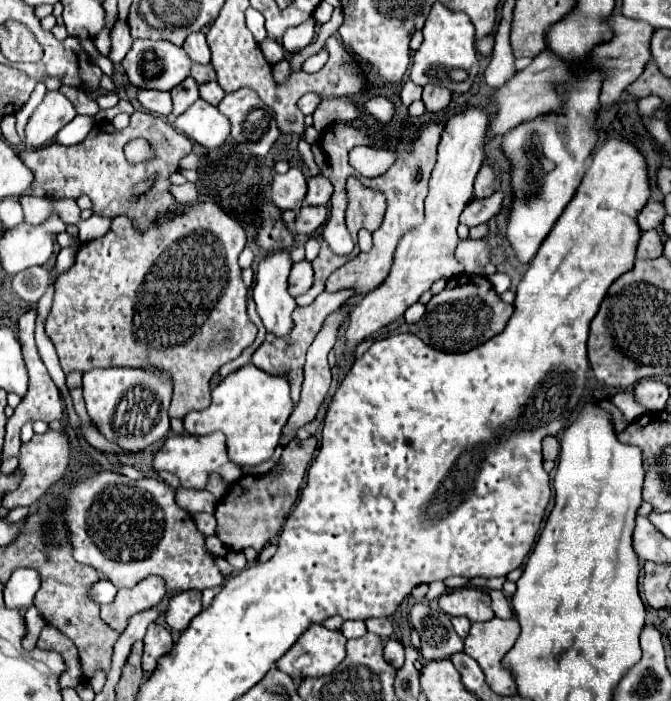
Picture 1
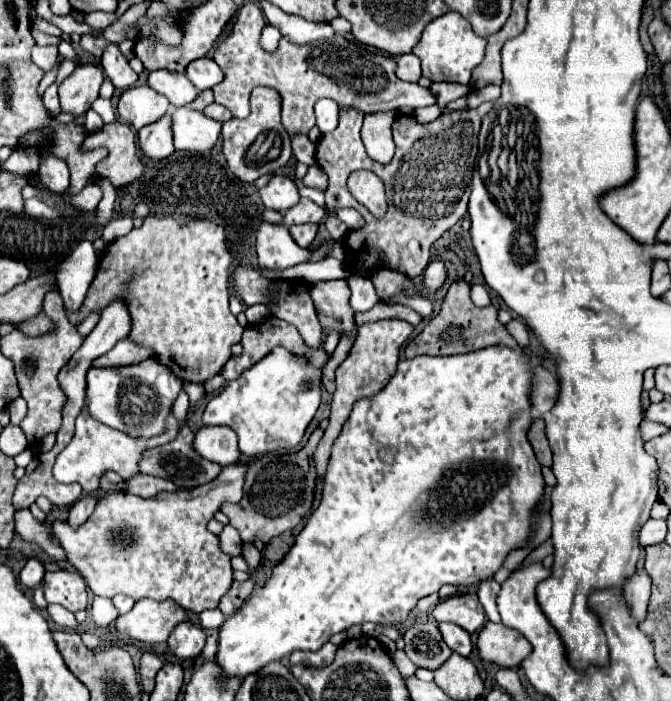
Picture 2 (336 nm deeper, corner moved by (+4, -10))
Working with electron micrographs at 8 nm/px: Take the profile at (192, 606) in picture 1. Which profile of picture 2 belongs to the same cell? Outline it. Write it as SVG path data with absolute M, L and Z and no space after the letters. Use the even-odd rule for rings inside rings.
M184 622L176 626L176 630L172 630L168 638L168 650L180 662L198 658L204 644L206 644L206 632L192 622Z

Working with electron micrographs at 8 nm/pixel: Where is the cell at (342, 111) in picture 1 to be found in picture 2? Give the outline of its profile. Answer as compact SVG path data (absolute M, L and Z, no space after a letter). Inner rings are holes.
M372 112L366 114L362 126L362 140L372 160L386 164L394 156L394 140L392 140L392 122L396 120L396 112Z

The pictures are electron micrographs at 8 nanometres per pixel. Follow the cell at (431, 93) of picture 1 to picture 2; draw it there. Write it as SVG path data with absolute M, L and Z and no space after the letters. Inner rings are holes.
M436 82L430 86L430 90L436 94L436 100L438 100L438 106L444 108L448 102L456 100L456 98L462 98L470 92L470 86L464 86L464 84L456 84L456 82Z

